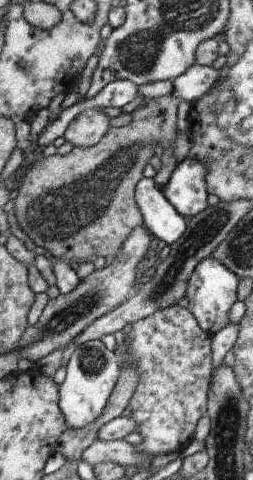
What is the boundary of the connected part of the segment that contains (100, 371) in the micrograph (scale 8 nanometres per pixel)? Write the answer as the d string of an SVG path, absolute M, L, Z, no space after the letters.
M89 340L75 349L67 364L65 381L60 385L59 407L67 428L83 429L101 415L114 392L119 374L117 353L109 350L101 340Z

